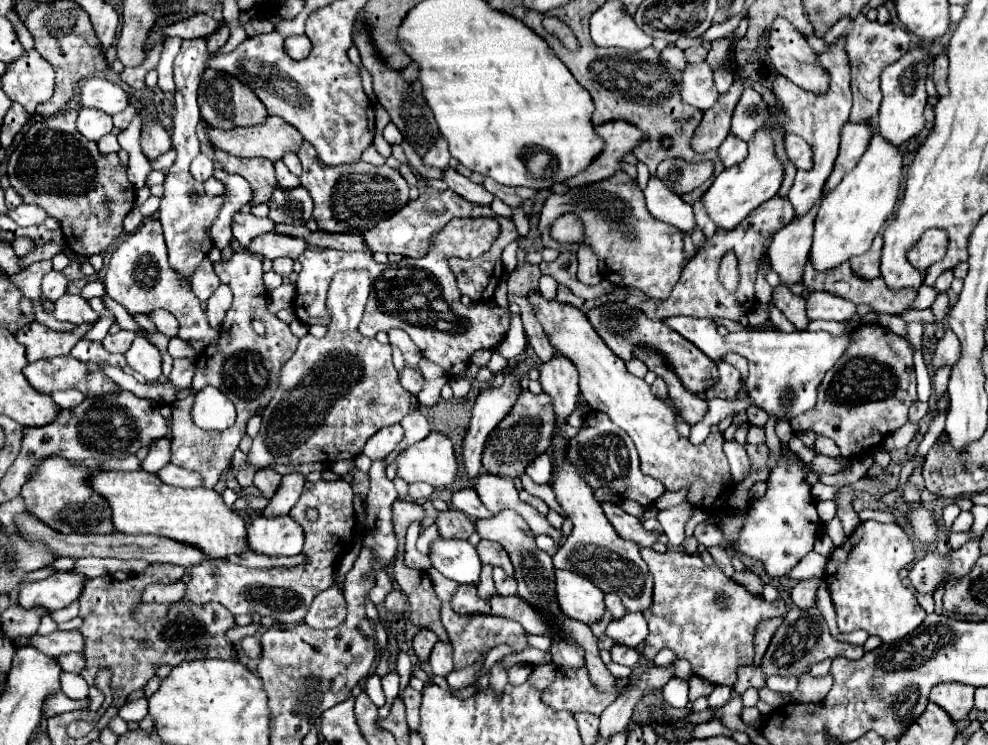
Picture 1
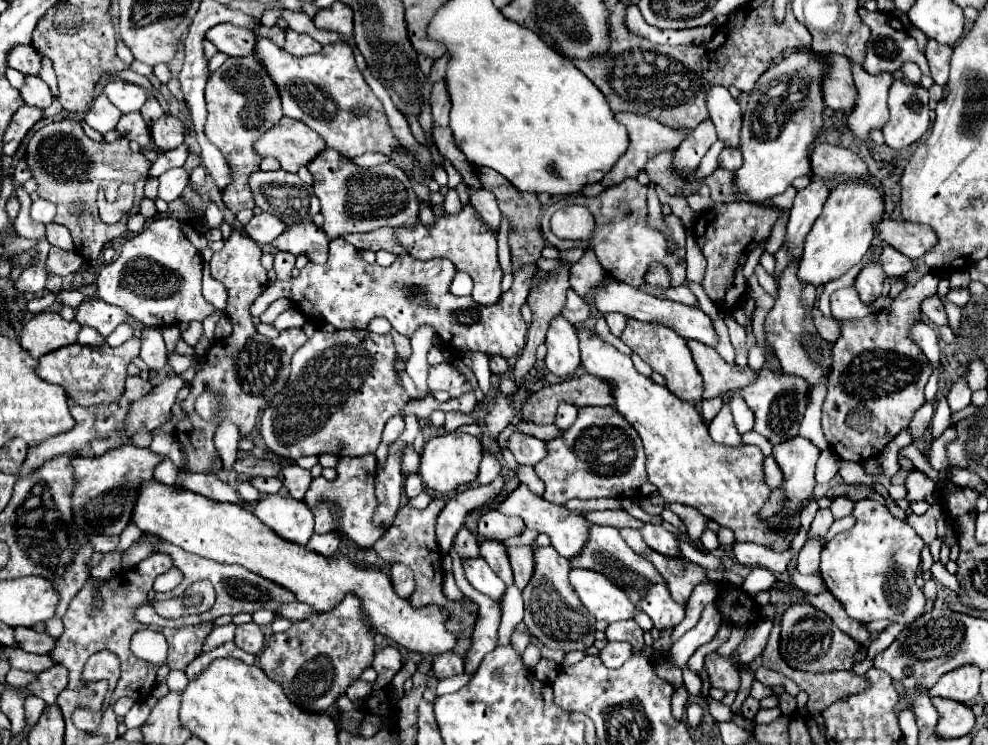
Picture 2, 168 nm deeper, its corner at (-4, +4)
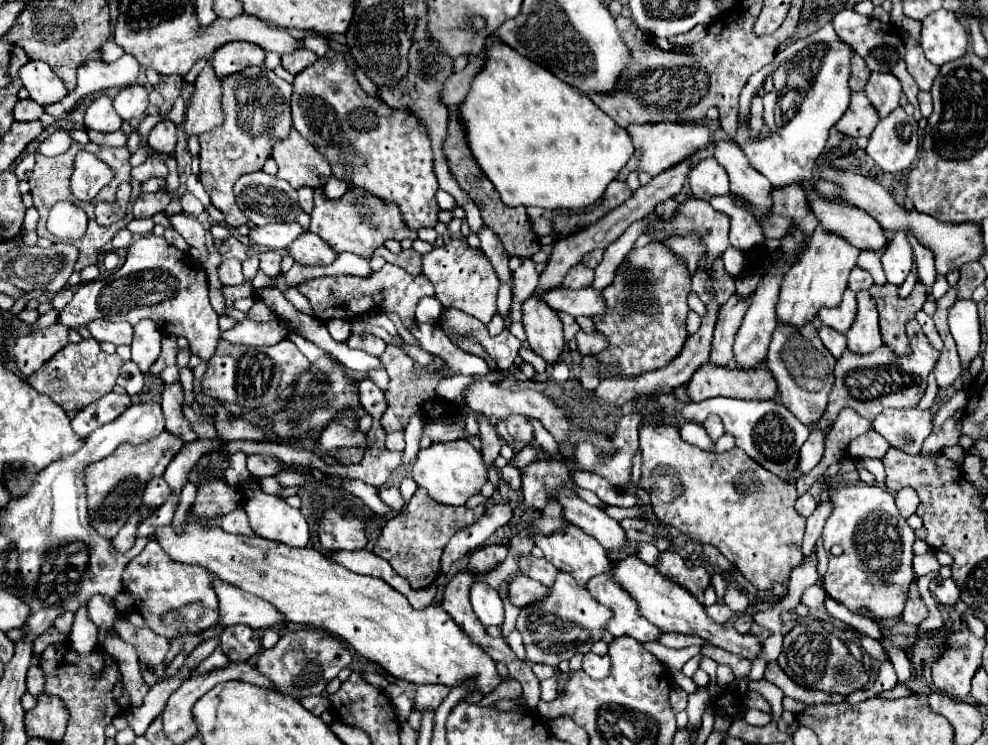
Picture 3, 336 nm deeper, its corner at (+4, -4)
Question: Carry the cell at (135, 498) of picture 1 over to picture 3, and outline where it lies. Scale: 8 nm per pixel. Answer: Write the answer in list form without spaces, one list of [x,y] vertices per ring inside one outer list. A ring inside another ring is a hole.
[[[188,522],[182,534],[176,534],[172,526],[158,528],[156,540],[172,560],[212,570],[228,584],[268,600],[278,612],[284,612],[288,622],[324,628],[344,638],[392,678],[418,686],[444,684],[448,688],[472,682],[468,692],[480,692],[482,696],[492,694],[502,684],[494,660],[438,604],[412,610],[408,600],[384,580],[360,576],[332,564],[318,550],[288,548],[260,536],[234,536],[222,528],[206,530],[198,522]]]

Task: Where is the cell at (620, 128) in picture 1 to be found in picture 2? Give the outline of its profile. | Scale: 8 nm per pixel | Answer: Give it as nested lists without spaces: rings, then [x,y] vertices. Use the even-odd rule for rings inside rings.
[[[620,112],[614,116],[618,122],[622,122],[626,128],[628,128],[628,136],[630,136],[630,144],[628,144],[628,150],[624,152],[624,156],[620,156],[620,160],[612,166],[612,170],[602,178],[602,186],[616,186],[620,184],[622,180],[626,178],[636,178],[640,170],[644,170],[646,162],[650,158],[654,158],[656,154],[660,152],[668,152],[668,150],[676,150],[680,146],[680,142],[690,134],[690,130],[684,130],[684,128],[668,128],[652,118],[646,118],[646,116],[640,116],[640,114],[628,114],[628,112]]]

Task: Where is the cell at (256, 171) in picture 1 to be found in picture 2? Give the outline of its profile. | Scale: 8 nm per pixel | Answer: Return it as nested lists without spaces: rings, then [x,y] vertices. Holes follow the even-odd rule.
[[[254,56],[228,58],[218,70],[214,70],[206,84],[206,104],[208,104],[208,122],[206,136],[222,150],[224,158],[232,168],[232,184],[224,192],[222,200],[234,214],[242,208],[254,208],[252,190],[248,188],[248,176],[260,170],[260,156],[254,152],[254,142],[280,122],[282,106],[276,84],[268,78],[264,68]]]

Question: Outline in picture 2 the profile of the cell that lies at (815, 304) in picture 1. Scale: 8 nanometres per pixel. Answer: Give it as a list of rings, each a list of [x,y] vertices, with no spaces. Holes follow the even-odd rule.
[[[854,286],[834,292],[830,306],[832,306],[832,314],[838,320],[856,320],[856,318],[864,318],[864,316],[876,312],[874,304],[868,306],[868,304],[860,302],[858,292],[856,292]]]

